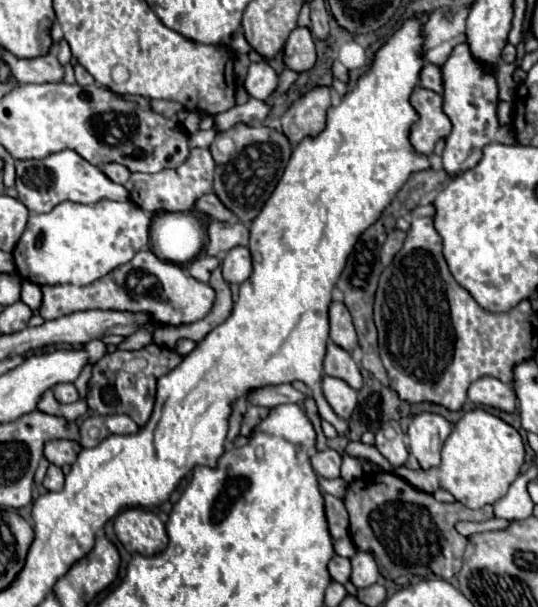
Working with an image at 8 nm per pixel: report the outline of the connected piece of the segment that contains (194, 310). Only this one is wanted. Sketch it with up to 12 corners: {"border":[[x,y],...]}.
{"border":[[152,251],[90,285],[42,285],[44,319],[152,311],[204,319],[216,291]]}

